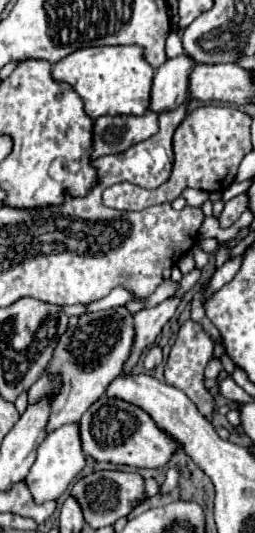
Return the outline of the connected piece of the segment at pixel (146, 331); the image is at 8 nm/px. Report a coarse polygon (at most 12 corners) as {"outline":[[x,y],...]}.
{"outline":[[170,297],[134,315],[136,341],[124,373],[148,349],[180,305]]}

